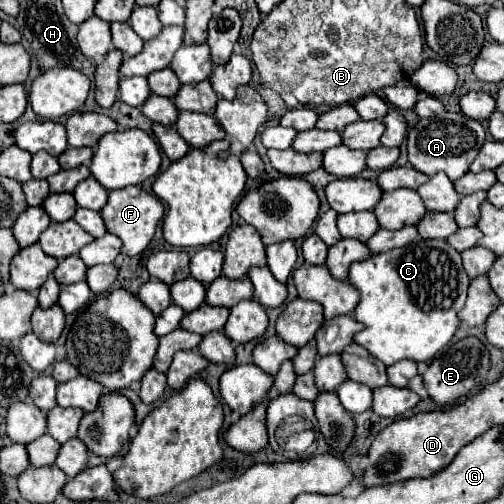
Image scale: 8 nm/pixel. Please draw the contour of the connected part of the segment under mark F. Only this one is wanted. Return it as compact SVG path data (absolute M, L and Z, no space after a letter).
M138 186L112 190L108 196L108 204L102 208L102 218L106 222L108 232L116 234L124 244L122 246L124 256L136 256L146 250L162 216L164 216L164 204L154 194L148 194Z

